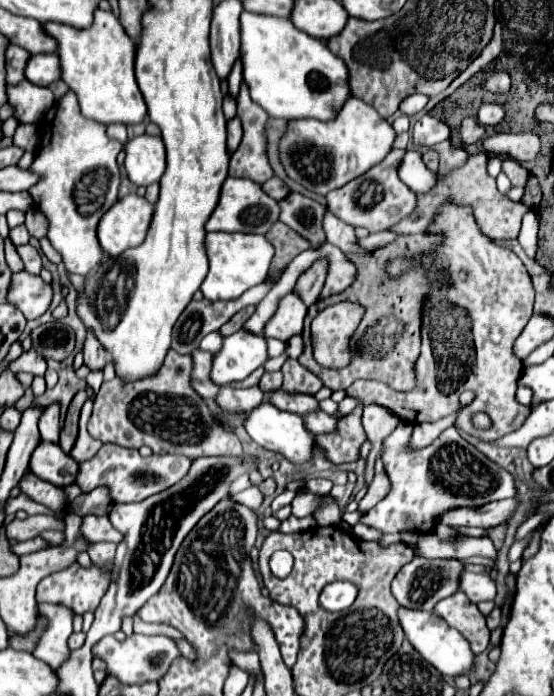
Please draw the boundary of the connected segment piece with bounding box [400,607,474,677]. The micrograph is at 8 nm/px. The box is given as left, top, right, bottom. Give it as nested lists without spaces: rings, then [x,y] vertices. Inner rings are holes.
[[[400,607],[400,625],[408,637],[408,641],[414,645],[414,649],[432,665],[436,667],[442,675],[462,675],[468,673],[470,667],[474,665],[474,653],[470,651],[468,641],[452,627],[448,627],[448,623],[438,617],[436,613],[428,613],[428,611],[410,611]]]

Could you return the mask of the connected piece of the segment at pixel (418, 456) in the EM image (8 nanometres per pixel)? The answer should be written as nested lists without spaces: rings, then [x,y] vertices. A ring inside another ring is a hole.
[[[399,420],[396,429],[384,439],[382,463],[390,479],[390,493],[364,513],[360,523],[374,527],[380,533],[400,533],[406,529],[428,533],[434,529],[438,517],[448,509],[480,507],[482,503],[516,497],[512,475],[506,469],[496,467],[496,463],[480,451],[474,451],[474,447],[458,435],[456,427],[442,431],[432,445],[420,451],[408,449],[412,427],[414,424]]]

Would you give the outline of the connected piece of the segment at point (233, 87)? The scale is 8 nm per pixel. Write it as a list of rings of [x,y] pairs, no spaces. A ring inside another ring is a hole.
[[[238,59],[238,61],[236,61],[236,65],[232,67],[230,77],[228,77],[228,93],[232,95],[232,99],[238,99],[240,83],[242,83],[242,69],[240,69],[240,59]]]

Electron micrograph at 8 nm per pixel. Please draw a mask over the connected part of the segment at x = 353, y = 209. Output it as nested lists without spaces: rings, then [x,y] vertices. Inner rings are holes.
[[[392,149],[382,163],[368,169],[364,175],[352,179],[344,187],[326,195],[326,207],[344,223],[352,227],[366,227],[370,233],[386,231],[394,223],[408,217],[416,207],[416,195],[398,179],[396,169],[404,157],[404,149]]]

